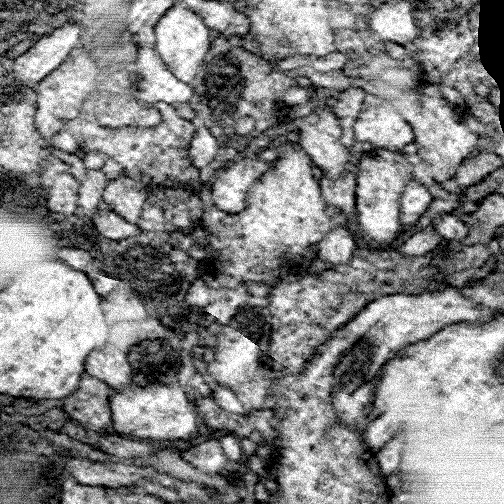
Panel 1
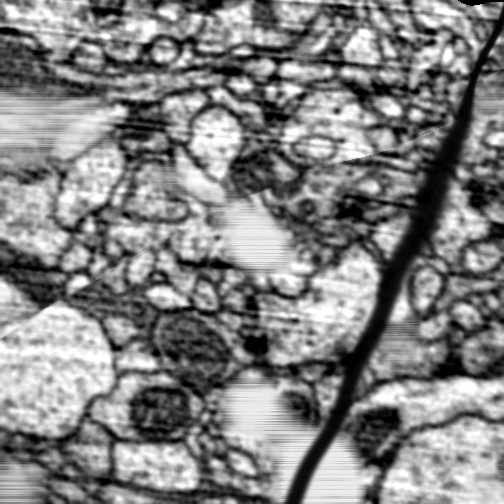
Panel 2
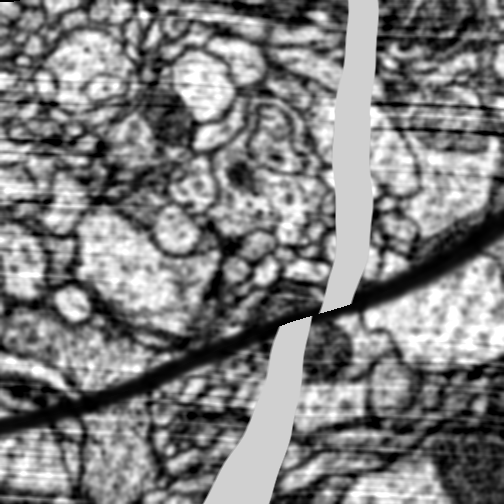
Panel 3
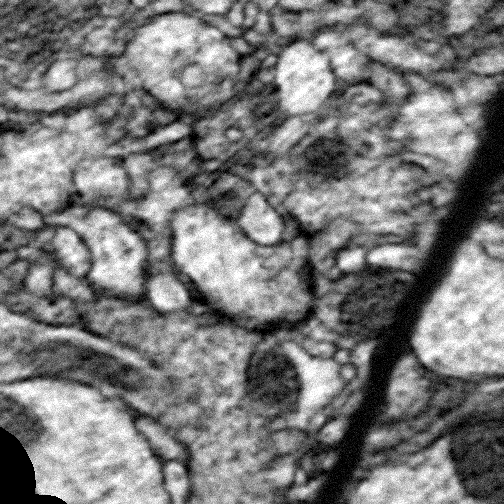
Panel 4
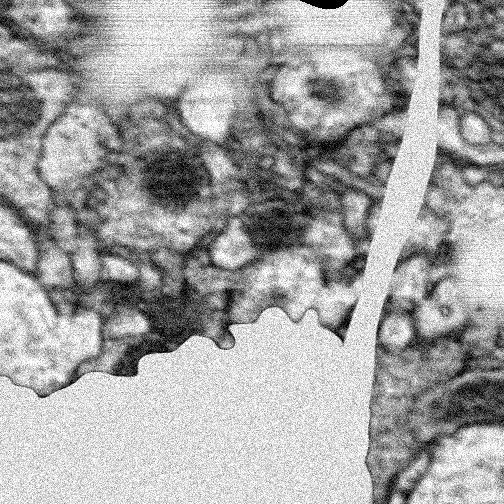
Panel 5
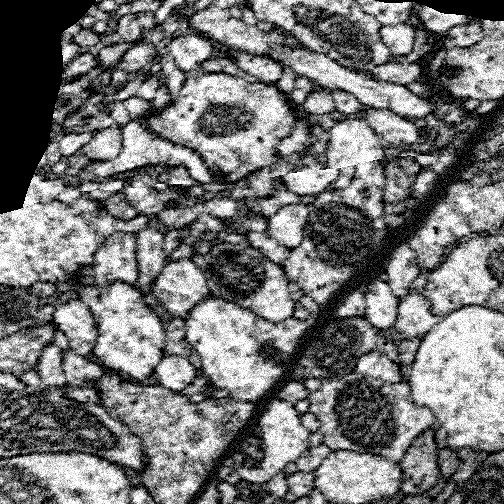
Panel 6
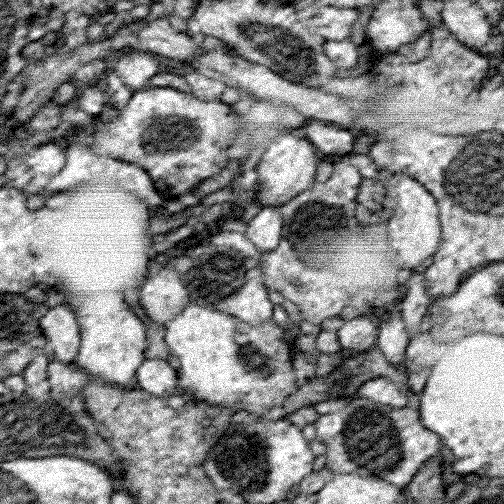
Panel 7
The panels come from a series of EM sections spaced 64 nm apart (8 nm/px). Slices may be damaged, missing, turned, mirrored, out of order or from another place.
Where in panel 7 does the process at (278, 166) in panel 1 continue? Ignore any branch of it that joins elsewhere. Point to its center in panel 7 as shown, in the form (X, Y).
(223, 362)

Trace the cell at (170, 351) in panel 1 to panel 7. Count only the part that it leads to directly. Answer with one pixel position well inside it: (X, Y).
(365, 439)

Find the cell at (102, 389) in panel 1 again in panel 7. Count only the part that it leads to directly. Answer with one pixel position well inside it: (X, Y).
(423, 498)

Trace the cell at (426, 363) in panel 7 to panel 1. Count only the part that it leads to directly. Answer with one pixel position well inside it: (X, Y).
(63, 193)

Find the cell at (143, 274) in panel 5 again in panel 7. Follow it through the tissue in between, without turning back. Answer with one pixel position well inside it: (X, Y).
(326, 342)

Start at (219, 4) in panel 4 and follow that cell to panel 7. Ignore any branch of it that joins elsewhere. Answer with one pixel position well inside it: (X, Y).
(205, 89)

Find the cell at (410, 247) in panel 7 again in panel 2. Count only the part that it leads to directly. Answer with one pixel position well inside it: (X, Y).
(89, 181)

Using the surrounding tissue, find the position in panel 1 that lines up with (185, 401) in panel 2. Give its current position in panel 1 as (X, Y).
(176, 347)

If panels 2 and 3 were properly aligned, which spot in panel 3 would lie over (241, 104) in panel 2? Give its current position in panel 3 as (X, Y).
(171, 41)

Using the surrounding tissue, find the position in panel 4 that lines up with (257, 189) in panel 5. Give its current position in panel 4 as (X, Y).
(239, 162)

